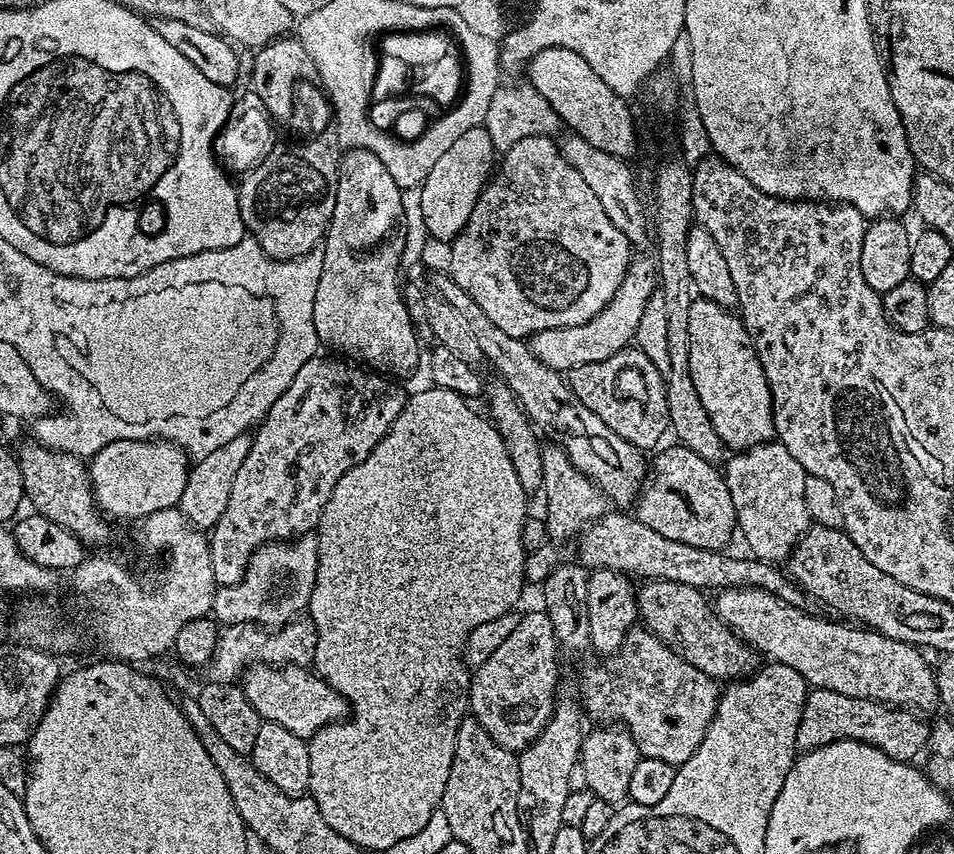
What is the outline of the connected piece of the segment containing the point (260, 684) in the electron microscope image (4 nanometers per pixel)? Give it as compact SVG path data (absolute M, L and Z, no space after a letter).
M268 662L253 663L242 676L246 698L260 715L261 721L278 722L278 726L286 726L290 734L298 734L298 738L309 741L315 732L327 724L342 720L349 711L348 701L343 700L324 677L316 675L311 667L291 662L279 666L262 663Z

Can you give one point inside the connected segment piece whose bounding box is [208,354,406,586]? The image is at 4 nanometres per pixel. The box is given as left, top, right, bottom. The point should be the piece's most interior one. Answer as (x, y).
(332, 415)

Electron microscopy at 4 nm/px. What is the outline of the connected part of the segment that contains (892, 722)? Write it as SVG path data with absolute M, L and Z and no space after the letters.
M812 688L804 703L802 718L798 724L796 747L801 753L806 753L839 740L861 740L863 744L869 744L878 750L882 750L882 754L886 754L891 760L912 762L915 761L915 756L928 744L928 724L924 720L919 720L915 715L919 716L915 711L882 704L878 700L850 698L850 694L838 694L838 690Z

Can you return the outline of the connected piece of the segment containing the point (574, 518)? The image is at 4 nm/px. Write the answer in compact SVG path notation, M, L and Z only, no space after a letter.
M559 446L544 448L544 470L542 492L548 495L548 534L553 541L575 541L591 524L600 520L609 511L610 501L604 492L582 470L574 466L563 448Z

